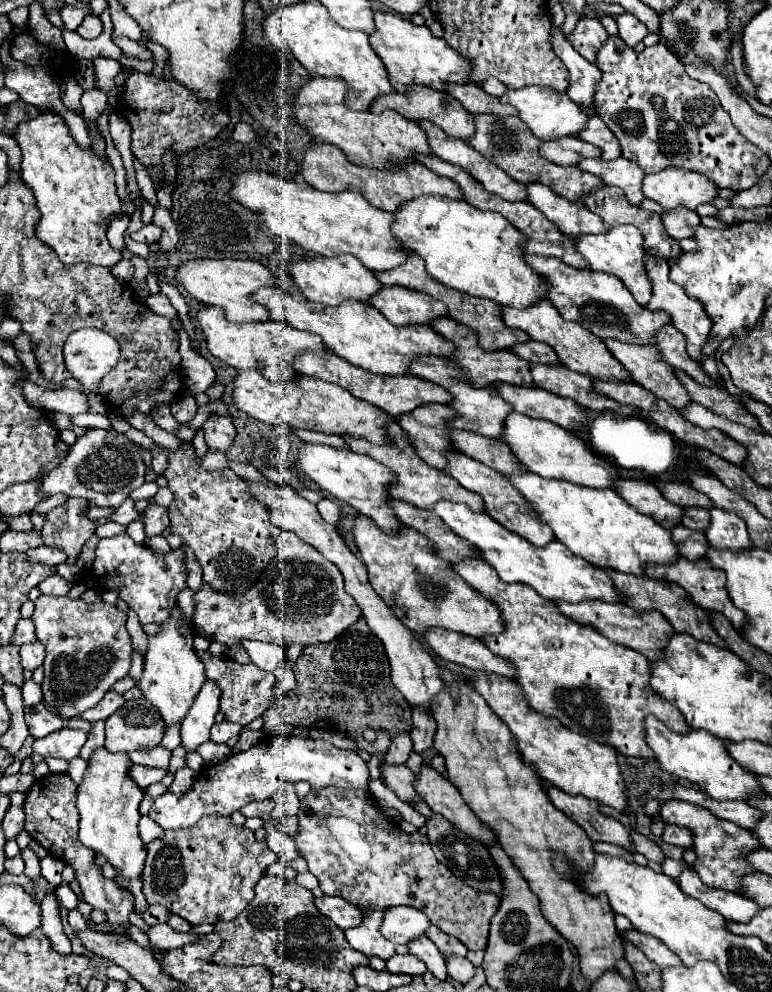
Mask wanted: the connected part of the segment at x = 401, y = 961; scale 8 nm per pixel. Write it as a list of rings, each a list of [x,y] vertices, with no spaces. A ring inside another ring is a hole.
[[[404,954],[404,956],[392,956],[388,962],[386,962],[386,968],[390,972],[396,972],[396,974],[410,974],[410,976],[416,976],[416,974],[424,974],[426,972],[426,964],[420,962],[416,956],[410,956],[410,954]]]

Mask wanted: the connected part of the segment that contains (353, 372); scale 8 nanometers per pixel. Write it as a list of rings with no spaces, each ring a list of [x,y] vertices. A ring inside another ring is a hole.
[[[330,350],[324,356],[320,356],[316,352],[300,352],[298,358],[294,360],[294,368],[300,370],[300,374],[304,372],[304,376],[312,376],[312,378],[318,378],[324,382],[338,384],[338,386],[346,388],[354,398],[366,400],[366,402],[382,408],[384,412],[388,412],[394,418],[402,416],[404,412],[410,412],[412,408],[418,408],[420,404],[430,404],[430,402],[450,404],[452,402],[452,394],[448,390],[444,390],[428,380],[416,378],[410,374],[406,374],[406,376],[376,376],[376,374],[364,372],[362,368],[348,364],[344,358],[332,354]]]

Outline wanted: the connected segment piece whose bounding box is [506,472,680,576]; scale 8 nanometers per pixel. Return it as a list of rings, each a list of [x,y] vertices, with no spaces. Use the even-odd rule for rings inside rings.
[[[520,472],[506,478],[526,496],[540,518],[554,530],[558,542],[598,568],[644,576],[644,570],[650,564],[672,564],[680,558],[670,530],[656,524],[650,516],[636,512],[610,488],[596,490],[564,480],[546,480],[532,472]]]

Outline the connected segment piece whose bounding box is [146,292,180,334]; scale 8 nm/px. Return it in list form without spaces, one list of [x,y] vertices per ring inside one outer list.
[[[158,292],[158,294],[150,294],[148,300],[146,300],[148,308],[154,312],[154,314],[160,314],[160,316],[166,316],[170,322],[172,322],[172,330],[178,334],[180,332],[180,324],[178,324],[178,312],[174,310],[174,306],[170,304],[170,300]]]

